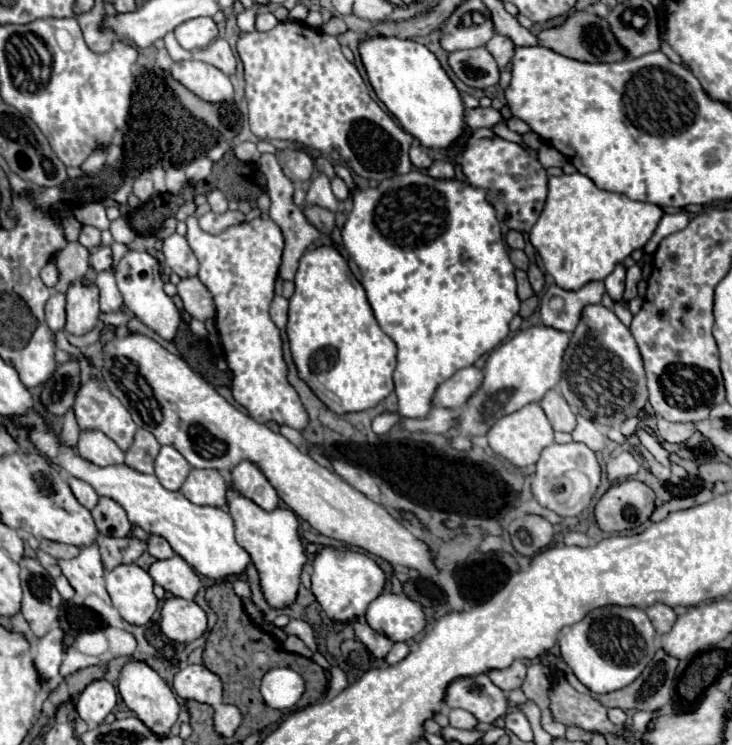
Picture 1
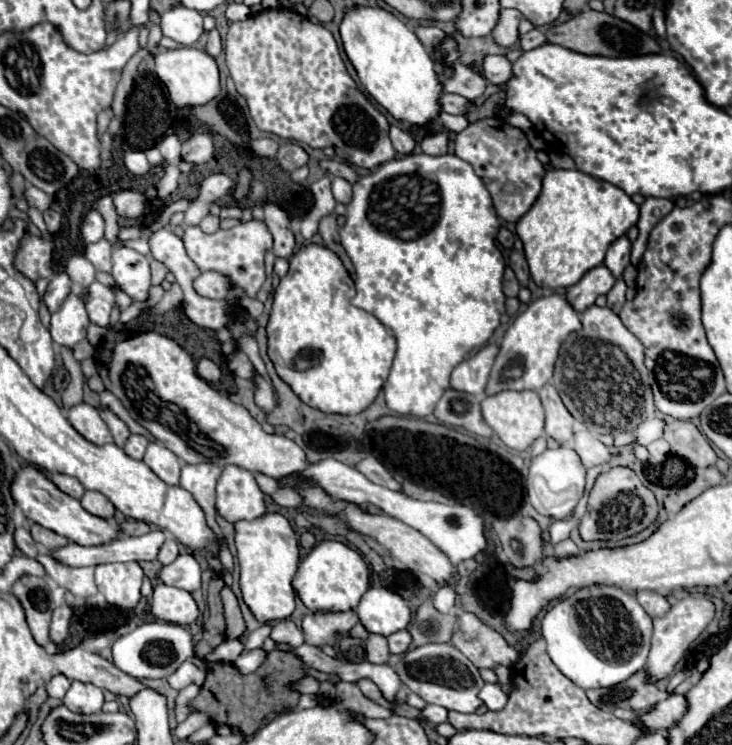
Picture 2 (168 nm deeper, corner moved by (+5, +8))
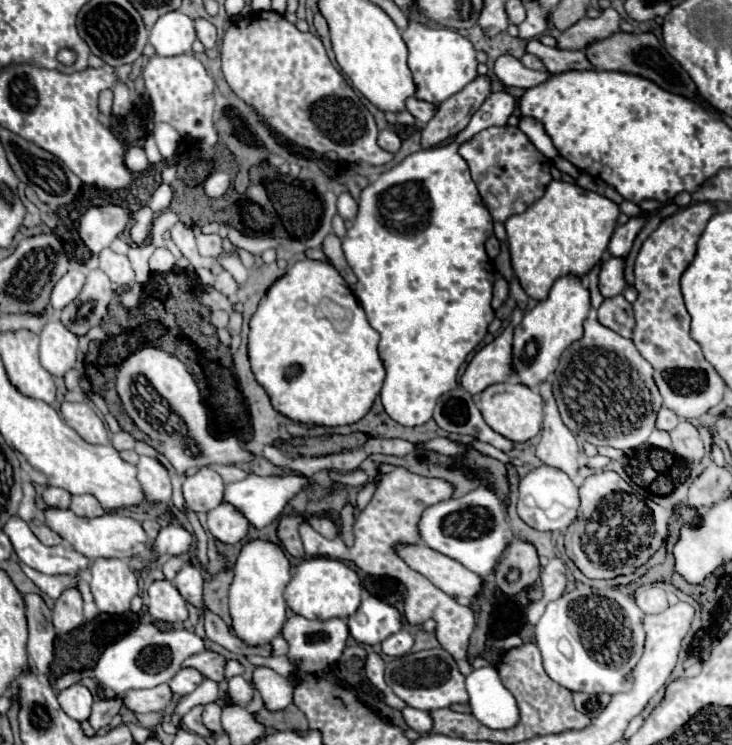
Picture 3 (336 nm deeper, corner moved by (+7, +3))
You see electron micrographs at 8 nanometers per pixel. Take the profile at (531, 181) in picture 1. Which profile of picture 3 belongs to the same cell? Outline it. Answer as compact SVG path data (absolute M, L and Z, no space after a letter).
M517 126L487 128L463 142L459 154L469 164L473 182L477 184L495 222L505 222L509 216L525 212L543 196L545 186L551 182L551 160L545 158Z

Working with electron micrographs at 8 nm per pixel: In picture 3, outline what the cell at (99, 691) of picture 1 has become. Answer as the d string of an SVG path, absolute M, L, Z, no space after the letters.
M75 684L65 688L59 696L57 696L63 712L79 722L87 720L91 714L91 706L93 706L93 696L91 692L83 686L83 684Z

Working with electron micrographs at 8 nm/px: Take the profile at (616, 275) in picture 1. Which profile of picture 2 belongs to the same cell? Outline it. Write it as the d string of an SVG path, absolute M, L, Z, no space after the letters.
M621 235L607 249L607 255L605 255L603 263L611 269L611 273L615 277L621 277L625 265L629 265L629 255L631 255L631 241L629 241L627 235Z

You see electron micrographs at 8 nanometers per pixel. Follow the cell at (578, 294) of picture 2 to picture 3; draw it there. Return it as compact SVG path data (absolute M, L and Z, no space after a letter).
M605 258L599 270L599 292L609 298L623 294L625 290L625 278L623 278L623 260L621 258Z

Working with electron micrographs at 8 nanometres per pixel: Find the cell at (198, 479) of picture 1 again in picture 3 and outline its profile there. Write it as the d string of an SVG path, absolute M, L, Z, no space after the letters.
M201 468L183 482L183 496L193 512L209 512L223 500L225 484L213 468Z

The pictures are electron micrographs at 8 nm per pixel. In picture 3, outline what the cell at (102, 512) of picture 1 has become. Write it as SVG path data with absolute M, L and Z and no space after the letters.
M81 494L81 496L73 496L71 498L71 506L69 506L77 516L103 516L105 510L99 504L99 500L91 494Z

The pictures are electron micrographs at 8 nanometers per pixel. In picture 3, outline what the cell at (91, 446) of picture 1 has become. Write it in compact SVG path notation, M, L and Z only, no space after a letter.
M79 402L79 404L61 404L63 420L85 440L91 444L109 444L105 422L97 416L97 410L91 408L91 404Z

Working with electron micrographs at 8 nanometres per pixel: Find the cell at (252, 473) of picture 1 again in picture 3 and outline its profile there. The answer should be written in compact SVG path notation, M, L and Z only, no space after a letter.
M221 502L217 508L213 508L209 514L207 526L209 532L223 544L235 544L239 540L243 540L247 536L247 528L249 522L243 516L243 512L239 512L235 506Z

